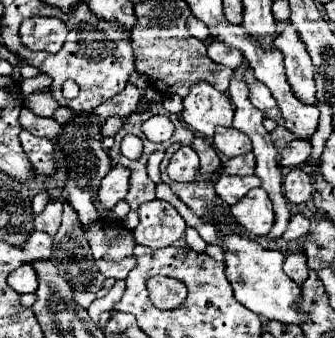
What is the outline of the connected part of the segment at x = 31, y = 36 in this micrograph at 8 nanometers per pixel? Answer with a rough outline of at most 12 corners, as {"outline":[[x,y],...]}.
{"outline":[[57,17],[21,23],[21,43],[31,51],[57,53],[67,29]]}

